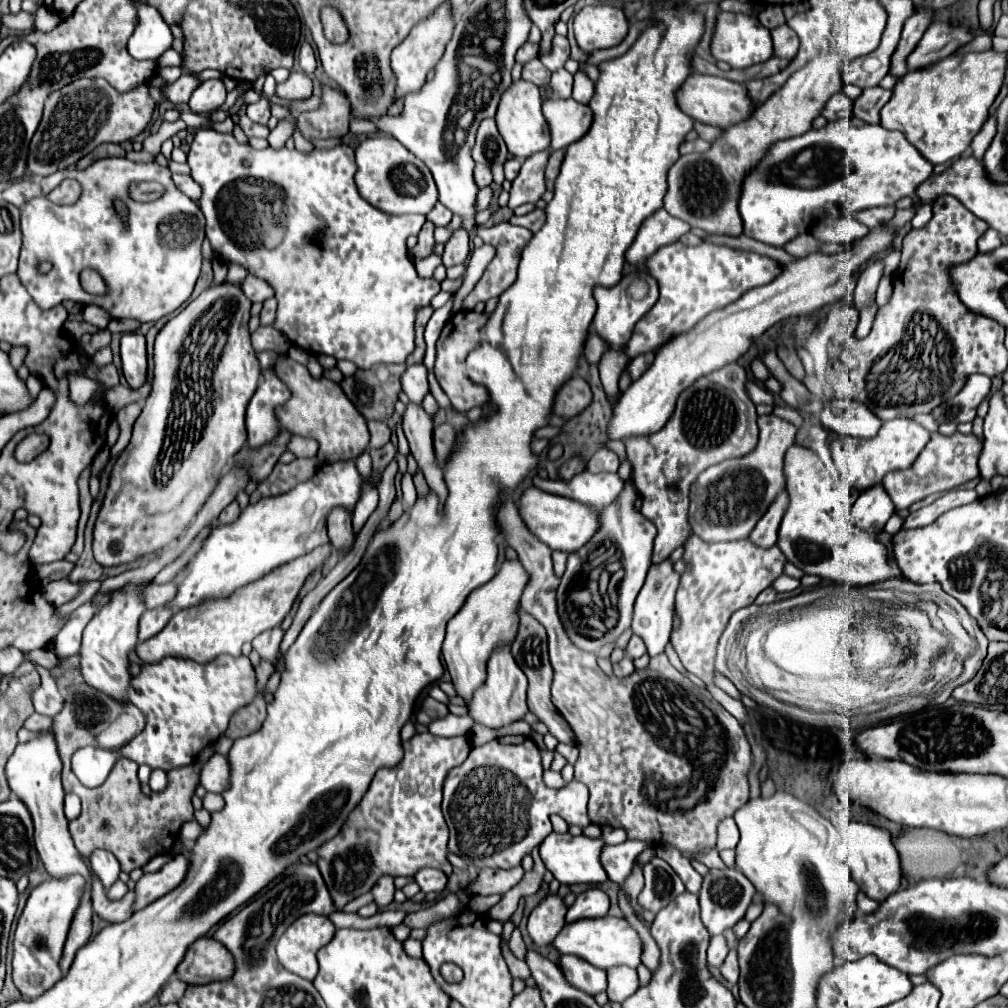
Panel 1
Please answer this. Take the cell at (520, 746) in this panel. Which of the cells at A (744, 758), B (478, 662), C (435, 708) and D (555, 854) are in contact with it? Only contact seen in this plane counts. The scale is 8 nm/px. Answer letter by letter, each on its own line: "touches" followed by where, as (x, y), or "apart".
A: touches (588, 797)
B: apart
C: apart
D: touches (545, 838)

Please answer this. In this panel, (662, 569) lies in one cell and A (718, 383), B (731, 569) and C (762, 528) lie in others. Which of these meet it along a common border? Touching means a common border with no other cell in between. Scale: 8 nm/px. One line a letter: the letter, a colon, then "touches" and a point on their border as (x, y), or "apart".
A: touches (659, 561)
B: touches (675, 591)
C: apart

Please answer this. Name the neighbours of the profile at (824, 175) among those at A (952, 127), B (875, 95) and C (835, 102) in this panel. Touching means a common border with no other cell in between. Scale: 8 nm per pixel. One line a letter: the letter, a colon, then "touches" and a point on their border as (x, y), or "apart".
A: touches (909, 142)
B: touches (865, 121)
C: touches (840, 119)

